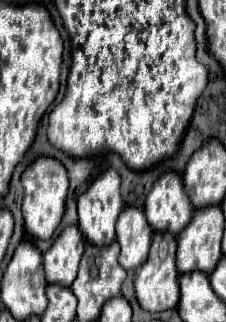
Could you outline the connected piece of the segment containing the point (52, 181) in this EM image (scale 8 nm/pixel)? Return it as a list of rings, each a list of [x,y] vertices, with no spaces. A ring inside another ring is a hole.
[[[38,156],[22,174],[20,178],[24,188],[24,200],[22,200],[22,214],[24,214],[24,228],[30,236],[48,240],[52,238],[54,230],[58,228],[62,214],[64,214],[64,202],[68,194],[68,174],[60,160],[50,156]]]

